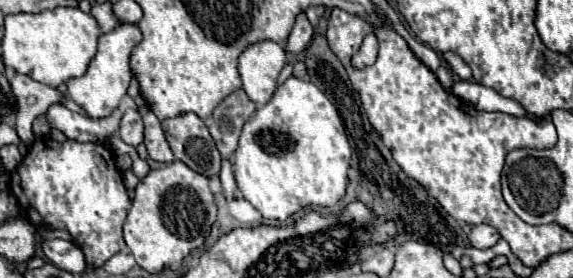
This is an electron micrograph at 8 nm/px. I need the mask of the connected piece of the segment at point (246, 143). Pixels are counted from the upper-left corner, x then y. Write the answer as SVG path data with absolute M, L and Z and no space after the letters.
M288 77L276 89L272 99L266 105L258 107L242 127L238 149L232 155L232 167L242 197L250 201L262 217L286 221L302 207L328 207L342 199L348 183L350 143L344 123L330 99L314 83L298 77Z

